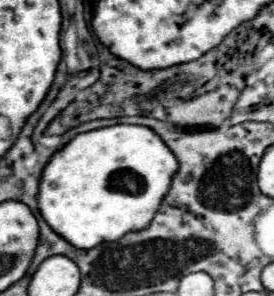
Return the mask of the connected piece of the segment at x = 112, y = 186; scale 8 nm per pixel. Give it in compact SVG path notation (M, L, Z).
M114 124L82 132L58 152L54 152L48 160L38 186L38 210L58 236L76 248L90 250L102 242L118 240L128 232L144 230L160 208L160 202L166 196L176 170L178 162L170 148L166 148L160 136L146 126Z

